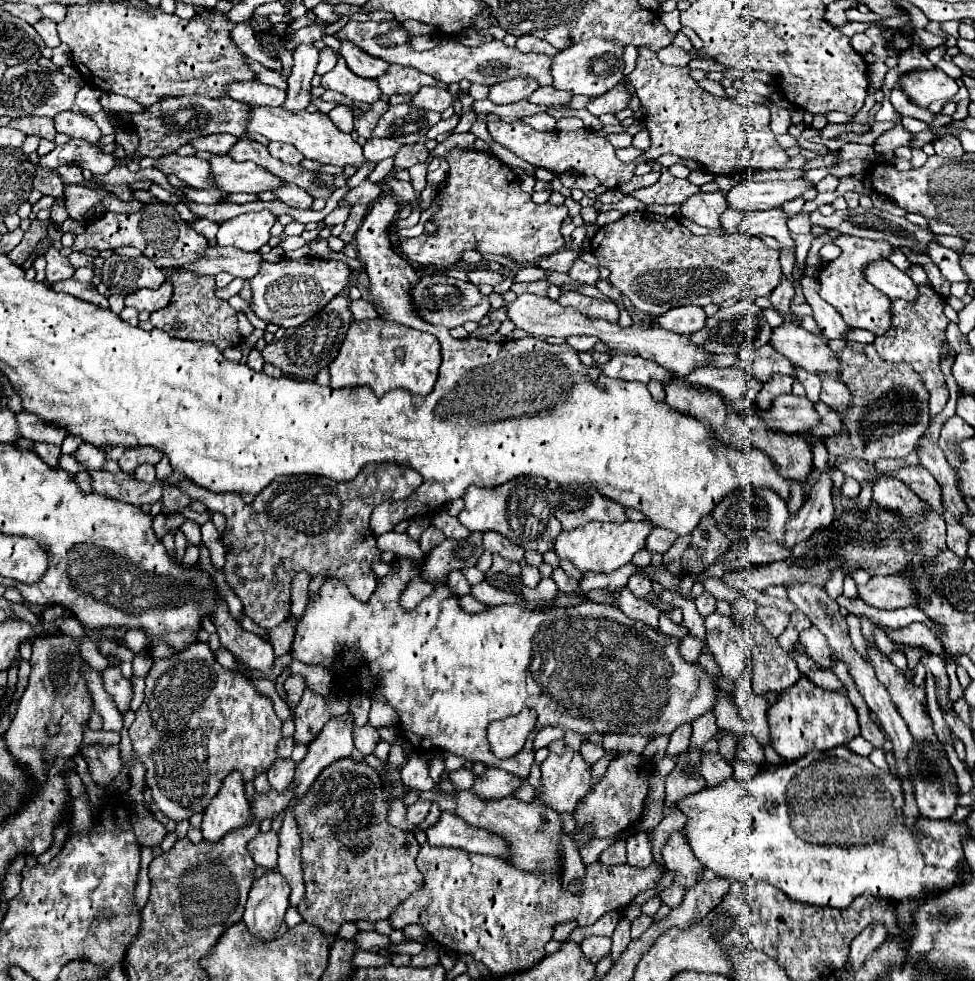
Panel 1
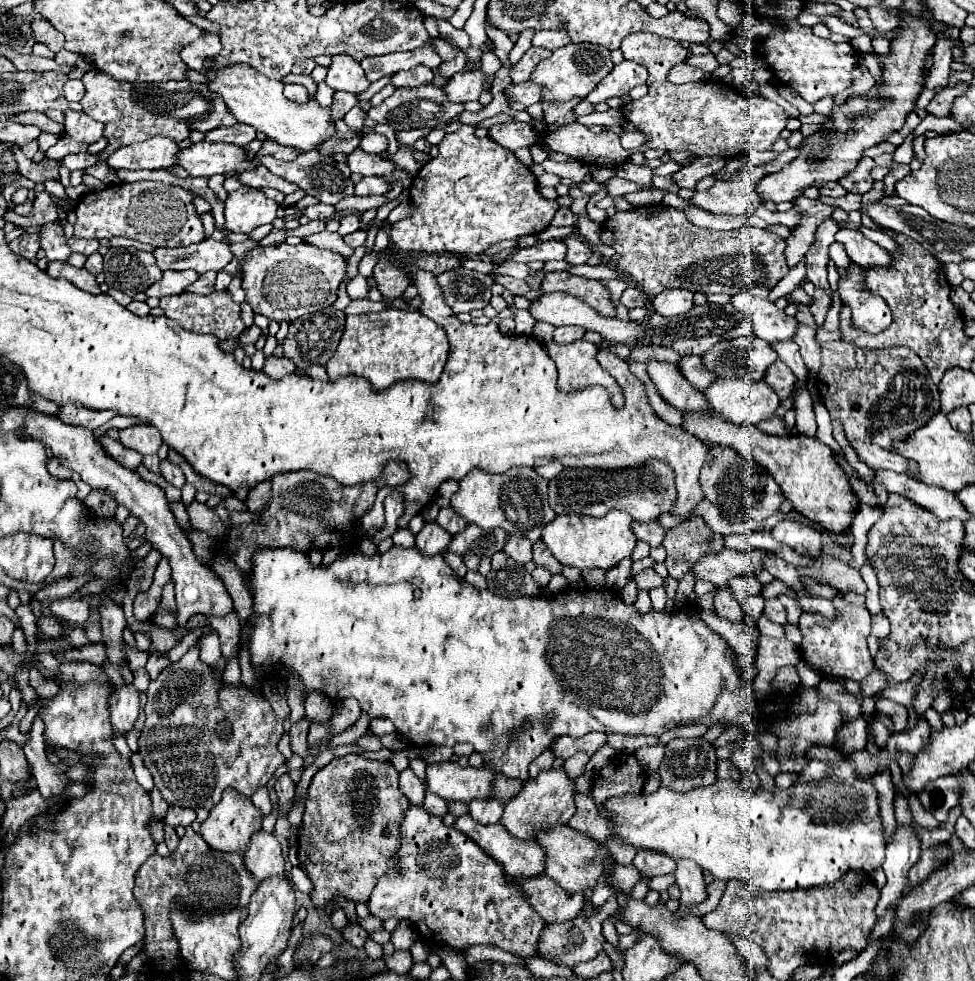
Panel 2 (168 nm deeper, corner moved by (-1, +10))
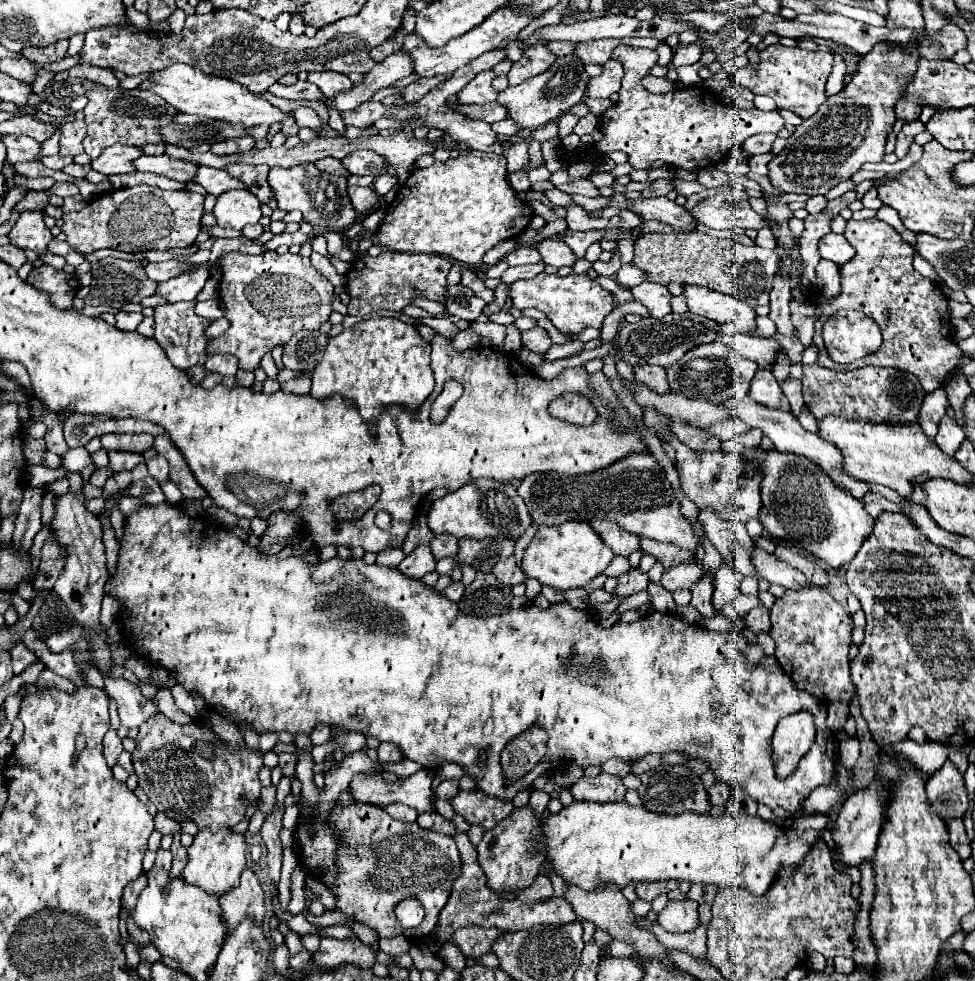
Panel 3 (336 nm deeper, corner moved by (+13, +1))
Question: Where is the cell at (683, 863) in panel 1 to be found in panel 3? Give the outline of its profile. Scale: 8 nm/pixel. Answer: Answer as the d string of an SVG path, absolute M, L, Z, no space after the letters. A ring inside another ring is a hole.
M692 899L670 901L670 905L658 915L658 923L670 933L688 933L694 931L698 921L698 903Z

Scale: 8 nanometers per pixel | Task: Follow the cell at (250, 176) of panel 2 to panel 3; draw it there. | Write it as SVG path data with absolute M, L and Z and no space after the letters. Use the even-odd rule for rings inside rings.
M198 165L198 171L196 171L196 177L192 179L192 183L202 185L202 187L204 187L208 193L212 193L212 195L220 195L220 193L224 193L224 191L244 187L242 181L228 177L226 171L222 171L222 169L212 169L212 167L206 167L206 165Z

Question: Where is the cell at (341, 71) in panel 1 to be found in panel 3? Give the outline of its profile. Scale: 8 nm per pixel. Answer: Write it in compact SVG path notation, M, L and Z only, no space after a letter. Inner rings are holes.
M322 71L322 73L308 73L308 81L314 83L326 97L334 97L340 91L348 91L352 87L352 81L342 73Z

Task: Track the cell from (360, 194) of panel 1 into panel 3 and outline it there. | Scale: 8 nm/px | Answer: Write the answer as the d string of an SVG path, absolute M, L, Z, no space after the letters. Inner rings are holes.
M350 187L348 195L352 199L352 205L358 209L358 213L366 213L368 209L378 205L378 195L372 187Z

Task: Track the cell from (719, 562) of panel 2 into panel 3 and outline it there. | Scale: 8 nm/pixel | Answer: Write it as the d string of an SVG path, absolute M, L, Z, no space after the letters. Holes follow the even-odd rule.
M684 563L684 565L674 565L672 569L664 571L662 573L662 579L660 579L660 585L666 589L666 591L676 591L676 589L682 589L682 587L692 587L702 575L706 573L706 569L698 563Z

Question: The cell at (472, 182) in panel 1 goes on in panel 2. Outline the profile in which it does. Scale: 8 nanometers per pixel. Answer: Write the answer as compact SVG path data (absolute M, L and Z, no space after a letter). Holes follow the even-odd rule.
M458 126L454 132L448 132L438 144L440 154L428 160L420 172L414 176L410 188L410 202L414 214L406 220L392 224L390 240L402 252L424 252L424 254L466 254L476 256L500 240L518 240L528 234L538 234L550 226L558 202L546 200L538 192L536 176L506 148L488 136L478 138L474 126Z

